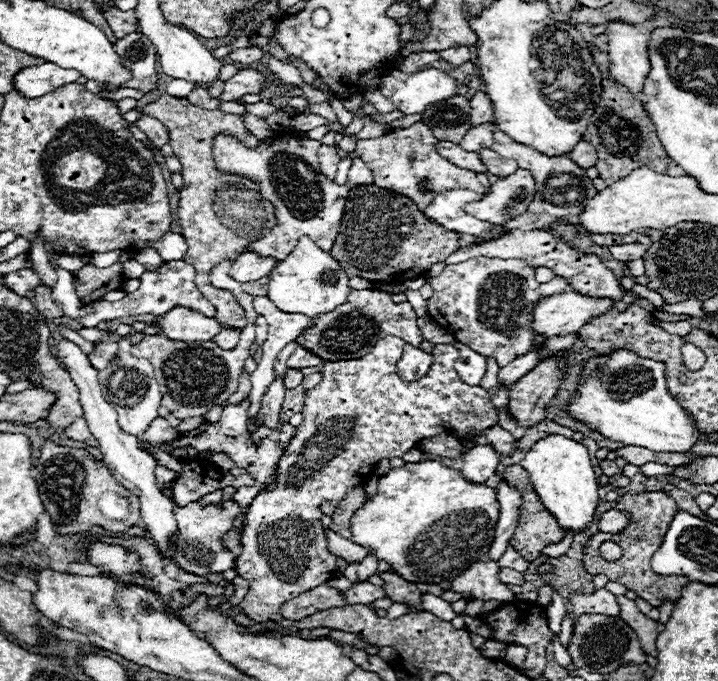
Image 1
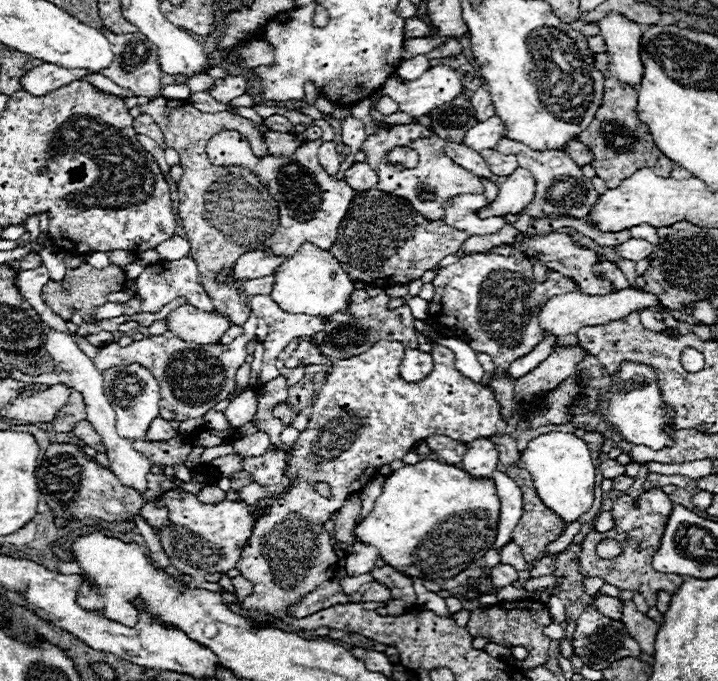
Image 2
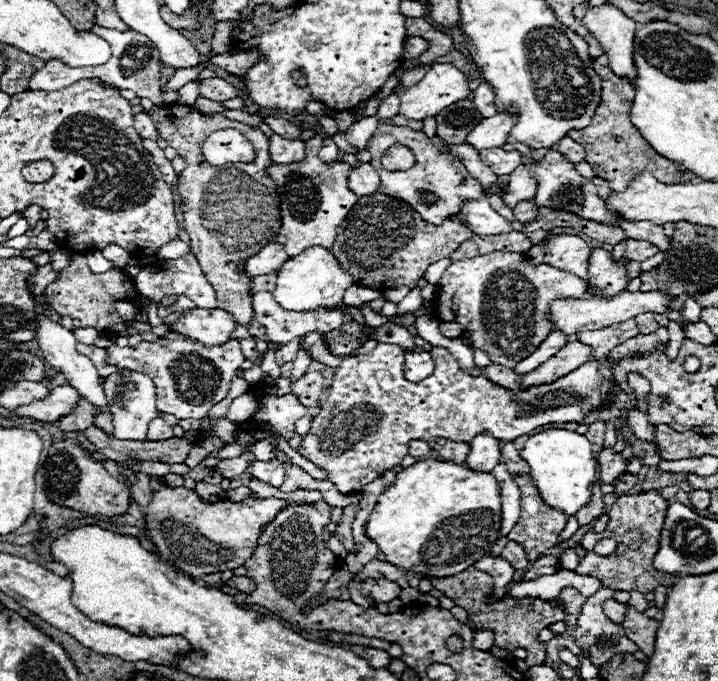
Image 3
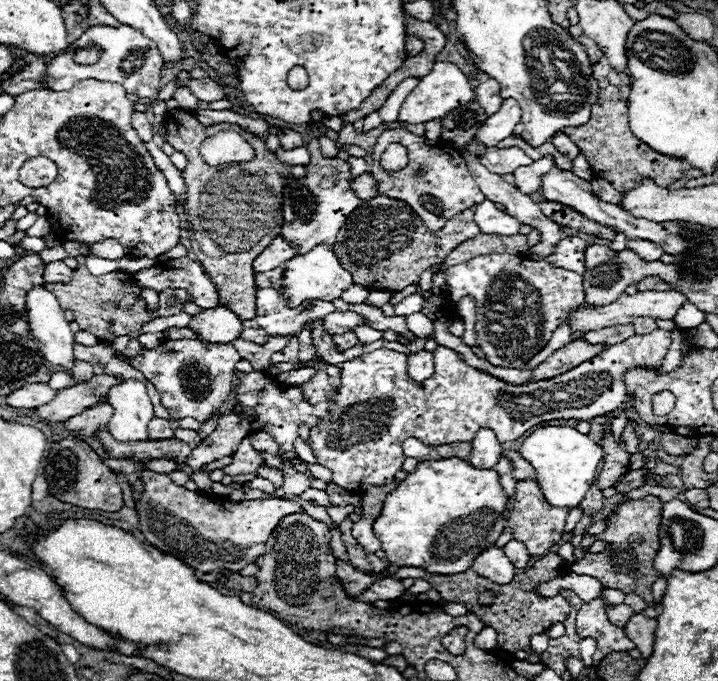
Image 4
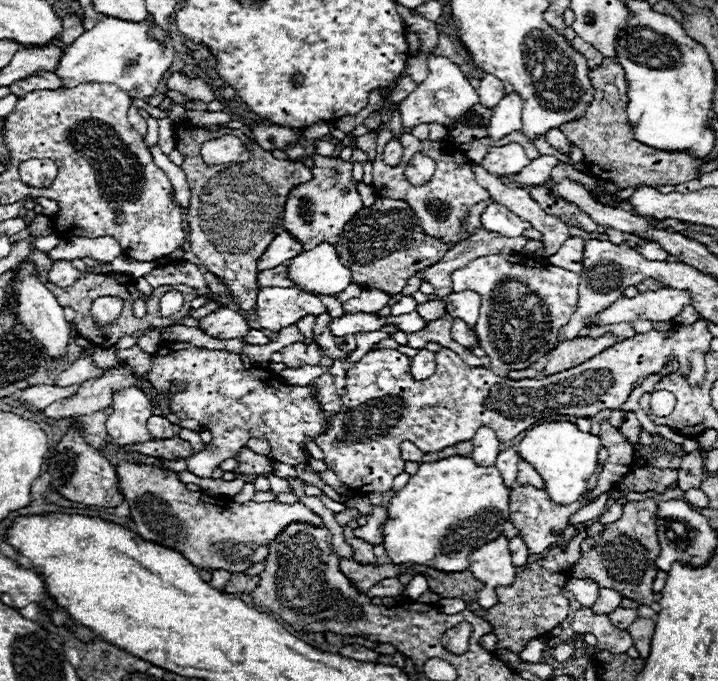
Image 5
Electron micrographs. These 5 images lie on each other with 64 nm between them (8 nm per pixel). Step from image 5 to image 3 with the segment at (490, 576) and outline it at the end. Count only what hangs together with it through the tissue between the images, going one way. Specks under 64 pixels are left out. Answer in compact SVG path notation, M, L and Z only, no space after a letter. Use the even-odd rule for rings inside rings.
M490 554L482 558L480 564L476 564L478 570L484 570L486 574L490 574L494 578L494 592L492 598L500 598L504 596L508 584L514 580L514 568L510 566L510 562L502 560L502 558L492 558Z

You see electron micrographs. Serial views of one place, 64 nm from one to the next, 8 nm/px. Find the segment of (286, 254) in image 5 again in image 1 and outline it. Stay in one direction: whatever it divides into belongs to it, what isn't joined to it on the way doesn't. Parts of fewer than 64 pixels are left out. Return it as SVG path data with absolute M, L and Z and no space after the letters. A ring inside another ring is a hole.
M242 252L234 260L234 264L230 268L230 276L236 282L254 282L254 280L268 276L274 266L276 266L274 258L262 258L252 252Z

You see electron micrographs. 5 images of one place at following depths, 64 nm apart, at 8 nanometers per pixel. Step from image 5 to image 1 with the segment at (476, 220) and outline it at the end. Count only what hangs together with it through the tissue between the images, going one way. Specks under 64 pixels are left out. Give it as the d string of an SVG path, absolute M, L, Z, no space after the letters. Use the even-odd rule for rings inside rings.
M362 184L350 188L340 232L330 254L344 266L348 278L362 276L372 282L396 284L424 276L456 248L460 248L460 236L436 226L436 222L428 222L410 198L374 184Z

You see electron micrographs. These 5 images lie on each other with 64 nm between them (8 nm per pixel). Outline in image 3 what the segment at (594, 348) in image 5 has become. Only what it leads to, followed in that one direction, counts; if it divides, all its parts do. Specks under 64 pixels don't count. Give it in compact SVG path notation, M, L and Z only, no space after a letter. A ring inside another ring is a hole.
M570 342L564 348L560 348L550 360L540 364L536 370L524 374L518 380L520 390L540 386L540 384L552 384L558 378L562 378L562 376L570 374L572 370L580 368L588 360L592 360L590 346L584 346L582 342Z

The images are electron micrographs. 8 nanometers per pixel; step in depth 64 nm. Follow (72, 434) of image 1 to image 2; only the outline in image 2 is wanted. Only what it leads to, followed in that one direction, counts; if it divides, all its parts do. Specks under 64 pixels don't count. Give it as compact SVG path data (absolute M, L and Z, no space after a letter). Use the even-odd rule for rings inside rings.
M84 420L84 422L78 422L78 424L72 428L72 434L74 434L76 438L80 438L84 444L88 444L90 448L98 450L98 452L104 448L100 436L98 436L96 432L92 432L92 426L90 426L86 420Z

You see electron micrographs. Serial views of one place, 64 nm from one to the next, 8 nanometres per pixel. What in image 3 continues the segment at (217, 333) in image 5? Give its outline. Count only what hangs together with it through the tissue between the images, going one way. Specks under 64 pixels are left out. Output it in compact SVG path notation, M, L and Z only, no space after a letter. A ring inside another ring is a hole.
M184 310L182 318L170 324L170 330L180 332L186 338L192 338L200 344L224 344L230 340L230 332L236 328L236 322L232 320L232 314L224 310Z

